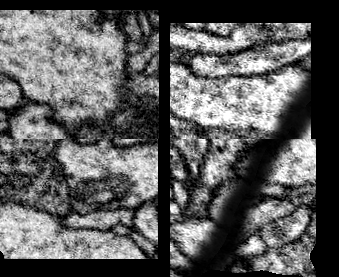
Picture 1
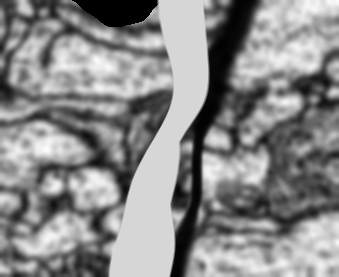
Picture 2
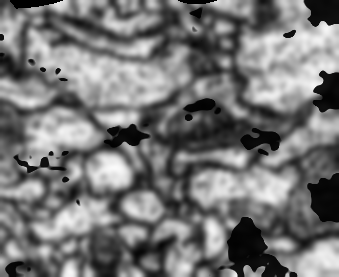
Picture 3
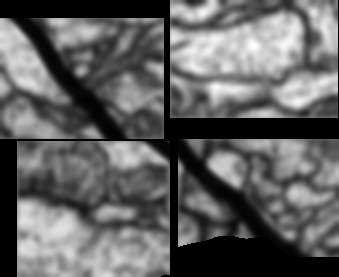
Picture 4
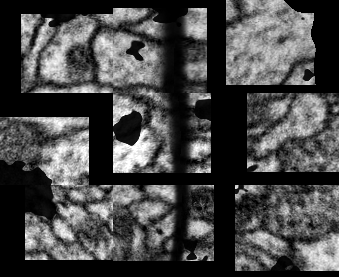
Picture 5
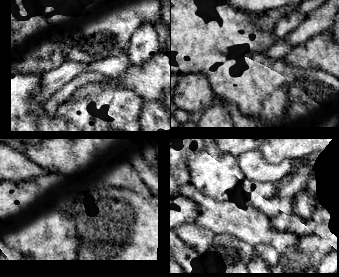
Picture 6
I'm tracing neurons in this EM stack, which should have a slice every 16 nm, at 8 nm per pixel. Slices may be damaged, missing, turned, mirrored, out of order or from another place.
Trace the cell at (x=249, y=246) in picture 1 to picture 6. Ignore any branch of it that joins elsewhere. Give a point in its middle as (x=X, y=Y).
(x=331, y=263)

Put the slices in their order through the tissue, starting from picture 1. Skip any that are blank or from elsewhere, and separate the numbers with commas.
1, 2, 3, 4, 5, 6

